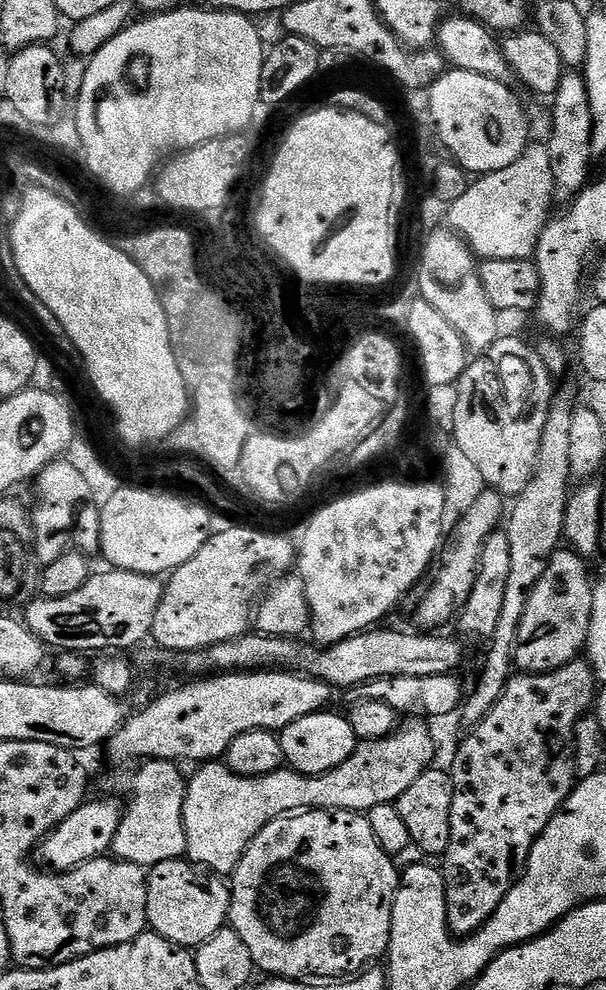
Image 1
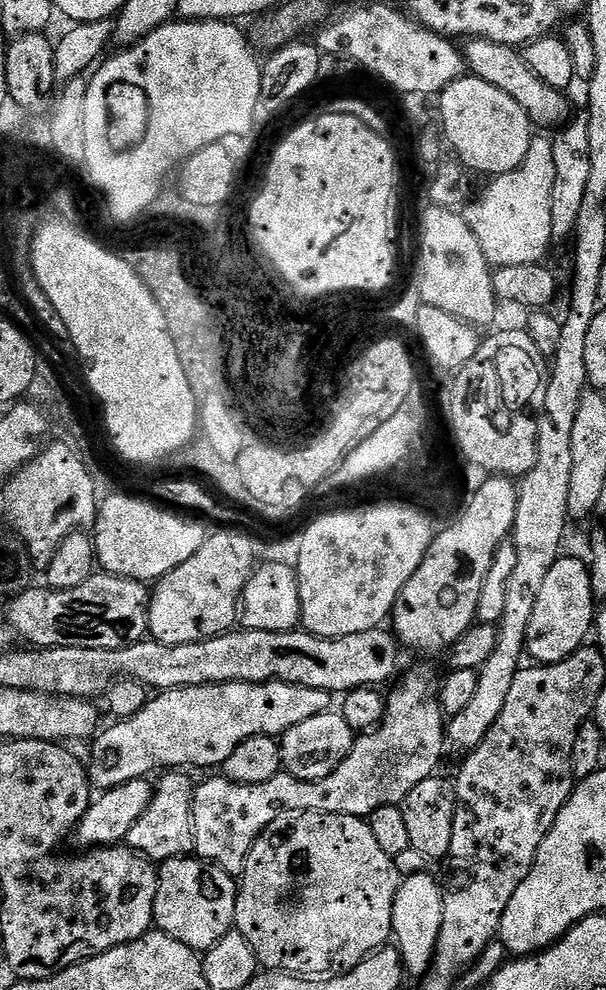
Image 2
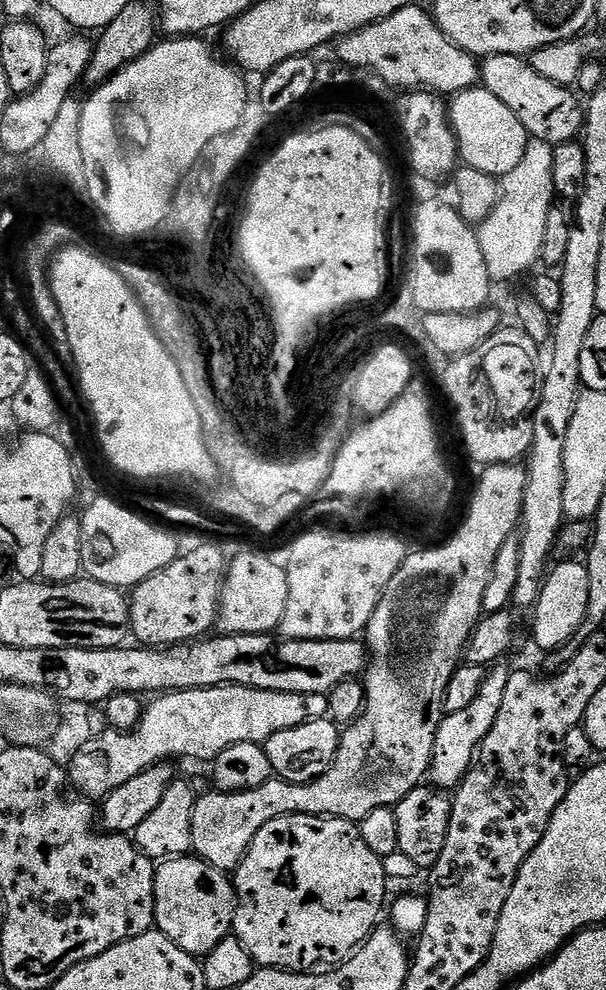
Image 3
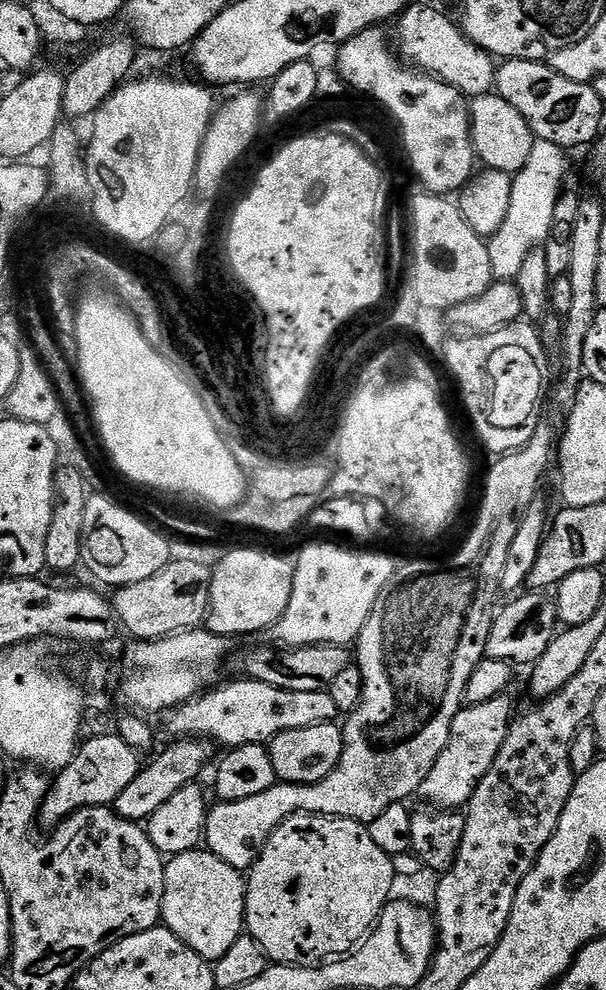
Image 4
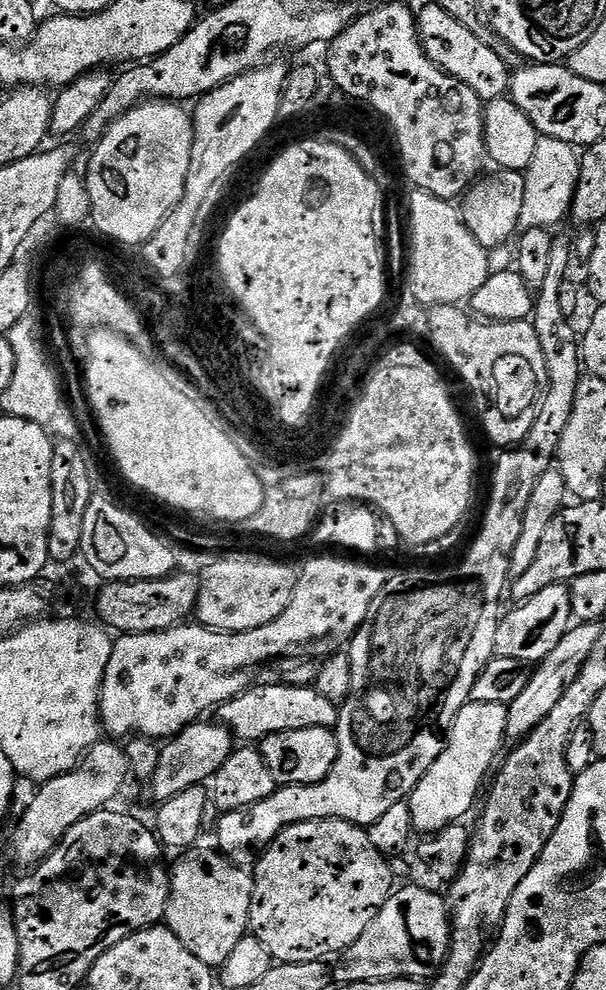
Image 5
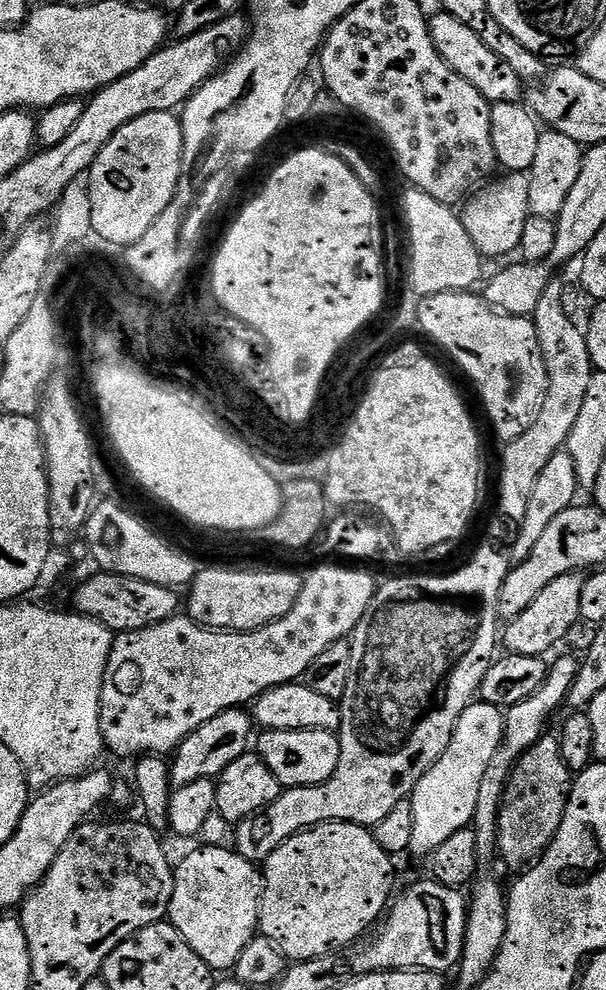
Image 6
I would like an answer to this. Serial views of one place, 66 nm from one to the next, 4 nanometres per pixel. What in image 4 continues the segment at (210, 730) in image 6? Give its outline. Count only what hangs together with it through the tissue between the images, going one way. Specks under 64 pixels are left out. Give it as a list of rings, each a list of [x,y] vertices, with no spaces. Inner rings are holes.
[[[180,738],[172,743],[176,744],[170,745],[165,752],[157,751],[151,757],[153,760],[141,767],[134,782],[130,782],[130,786],[126,786],[122,794],[118,794],[114,810],[122,818],[146,822],[162,806],[166,806],[166,802],[170,802],[170,798],[174,798],[174,794],[178,794],[182,786],[197,783],[201,779],[199,776],[203,774],[204,767],[212,756],[213,745],[204,738]]]

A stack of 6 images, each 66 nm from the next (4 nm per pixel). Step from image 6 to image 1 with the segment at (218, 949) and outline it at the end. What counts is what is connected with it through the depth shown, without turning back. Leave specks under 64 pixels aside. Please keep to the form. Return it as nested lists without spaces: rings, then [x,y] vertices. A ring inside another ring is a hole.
[[[187,859],[167,860],[157,864],[148,872],[148,928],[162,938],[179,944],[182,948],[195,950],[201,944],[225,927],[230,920],[232,894],[227,883],[219,875],[208,870],[201,870]]]

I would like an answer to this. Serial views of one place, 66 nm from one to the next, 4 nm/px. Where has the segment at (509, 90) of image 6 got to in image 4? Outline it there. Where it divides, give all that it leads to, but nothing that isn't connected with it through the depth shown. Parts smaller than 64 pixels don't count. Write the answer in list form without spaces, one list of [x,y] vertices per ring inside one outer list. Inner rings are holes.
[[[411,4],[406,11],[400,13],[394,24],[400,35],[399,51],[403,59],[413,68],[445,80],[469,98],[495,93],[497,61],[492,53],[478,47],[453,17],[452,20],[446,13],[428,4]]]

